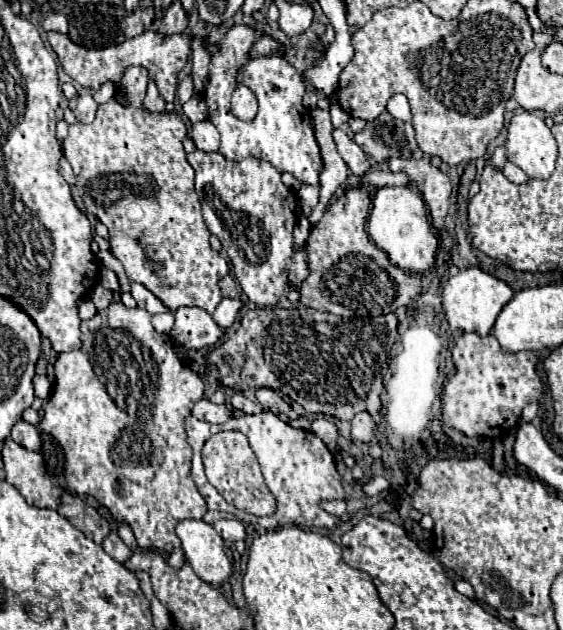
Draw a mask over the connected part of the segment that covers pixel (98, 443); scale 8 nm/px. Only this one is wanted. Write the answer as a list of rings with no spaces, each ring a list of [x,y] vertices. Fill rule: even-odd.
[[[109,303],[109,307],[97,311],[93,319],[81,321],[81,343],[81,349],[57,355],[53,363],[55,387],[43,401],[43,417],[37,427],[53,435],[63,447],[65,479],[71,491],[91,495],[105,505],[115,521],[133,529],[141,549],[169,555],[181,547],[179,537],[175,537],[175,525],[189,517],[201,519],[207,513],[207,503],[191,481],[191,445],[185,433],[185,417],[191,413],[193,403],[203,397],[205,385],[201,377],[179,359],[171,336],[157,333],[151,325],[151,315],[139,307],[131,309],[123,303]],[[93,357],[101,357],[97,369],[115,369],[115,383],[119,381],[121,395],[127,395],[123,405],[117,405],[107,393],[105,377],[93,369]]]

